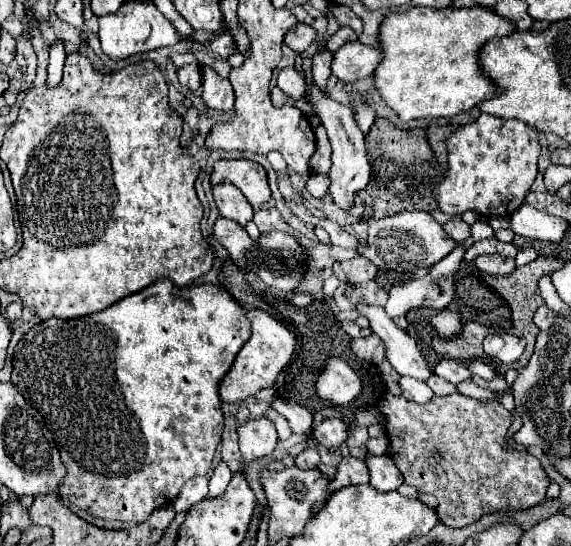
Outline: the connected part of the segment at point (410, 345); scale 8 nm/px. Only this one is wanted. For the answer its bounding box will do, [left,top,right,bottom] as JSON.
[356,303,430,381]

